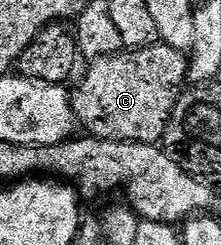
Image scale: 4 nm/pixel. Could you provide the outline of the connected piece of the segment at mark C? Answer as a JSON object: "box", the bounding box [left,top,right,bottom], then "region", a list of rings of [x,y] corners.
{"box":[70,43,182,145],"region":[[[153,43],[141,49],[119,51],[111,56],[97,56],[84,78],[70,93],[72,114],[85,134],[101,137],[103,141],[141,141],[143,145],[156,145],[163,138],[166,111],[171,110],[177,96],[176,60],[182,53],[165,43]]]}

